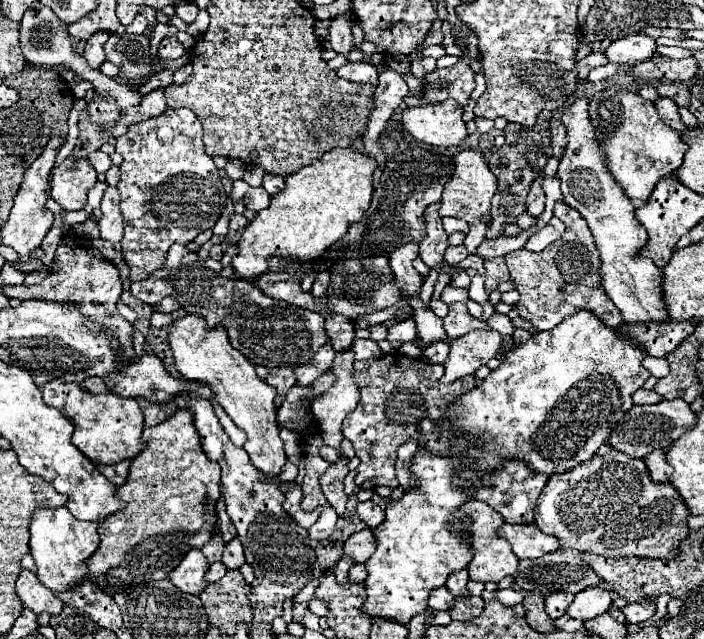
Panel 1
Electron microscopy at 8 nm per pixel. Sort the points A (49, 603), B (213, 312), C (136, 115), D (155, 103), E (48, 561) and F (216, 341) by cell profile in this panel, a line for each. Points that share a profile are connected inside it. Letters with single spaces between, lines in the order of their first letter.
A
B
C D
E
F

